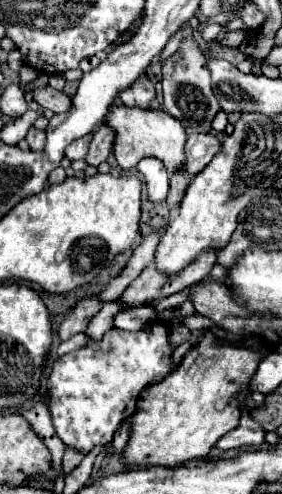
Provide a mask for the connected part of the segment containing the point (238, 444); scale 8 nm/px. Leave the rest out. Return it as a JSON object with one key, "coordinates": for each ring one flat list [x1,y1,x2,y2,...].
{"coordinates":[[248,408,244,410,238,428,230,430,228,434,224,434,218,442,216,448,220,450,230,450,230,448,242,448,242,446,258,446,264,442,264,430,260,428,260,424,256,424,250,414]]}

